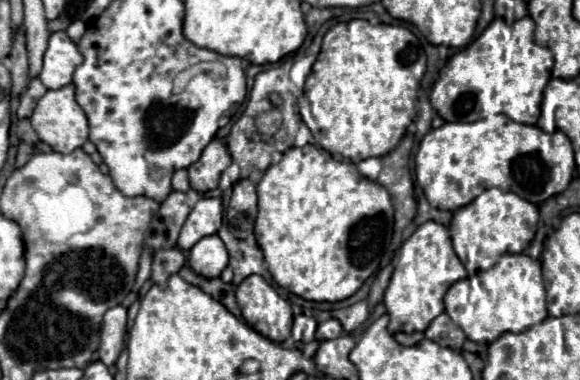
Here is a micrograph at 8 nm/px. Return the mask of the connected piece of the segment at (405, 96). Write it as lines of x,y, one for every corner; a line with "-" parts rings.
362,19
338,23
324,35
322,51
306,79
304,95
298,99
300,117
312,131
316,144
332,155
340,155
352,163
360,163
368,157
382,157
400,143
406,127
416,115
416,91
424,71
426,53
410,29
398,25
374,27

